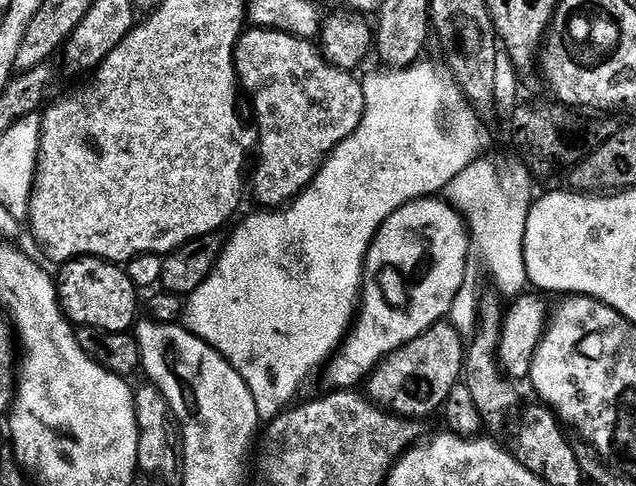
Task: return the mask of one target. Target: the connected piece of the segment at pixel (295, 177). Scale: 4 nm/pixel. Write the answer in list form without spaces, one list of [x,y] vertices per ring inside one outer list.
[[[278,32],[276,36],[257,36],[257,40],[245,40],[245,44],[253,44],[253,48],[265,48],[265,52],[261,52],[261,56],[265,56],[265,64],[269,64],[269,76],[273,76],[273,80],[277,80],[277,84],[273,84],[273,88],[265,88],[265,92],[261,92],[261,100],[251,100],[251,104],[261,104],[261,116],[255,120],[255,128],[281,128],[281,132],[265,132],[265,160],[255,160],[255,170],[253,172],[252,169],[251,172],[253,196],[260,203],[258,205],[267,210],[275,210],[292,204],[313,183],[318,170],[325,165],[325,161],[332,156],[334,150],[360,126],[361,119],[365,117],[365,85],[360,79],[356,80],[356,75],[352,71],[345,71],[329,64],[313,40],[301,40],[298,36]]]

